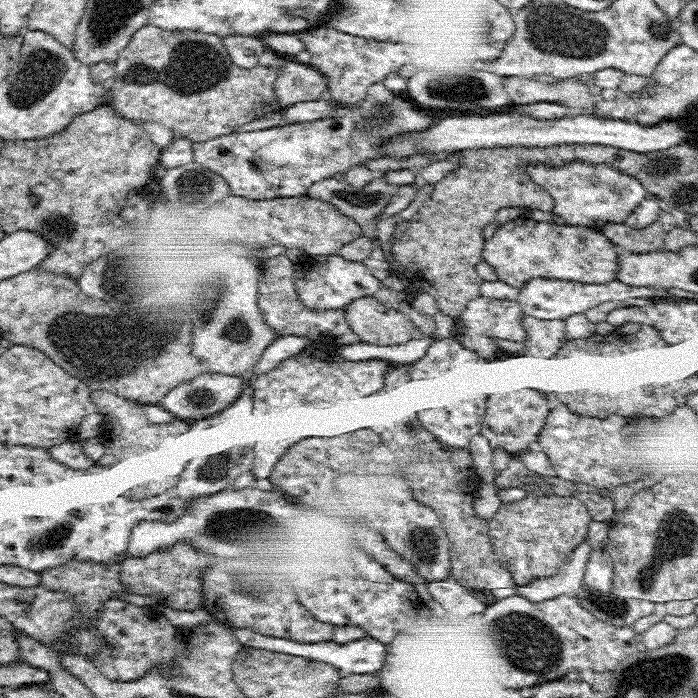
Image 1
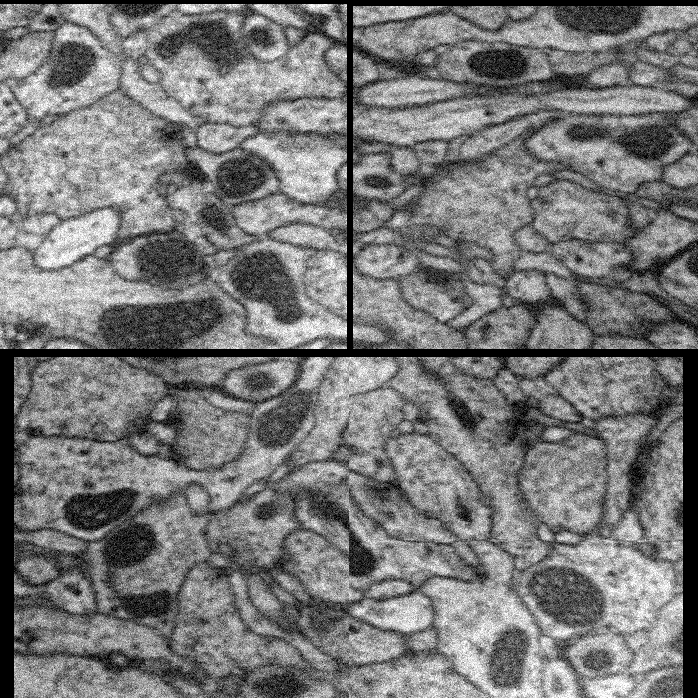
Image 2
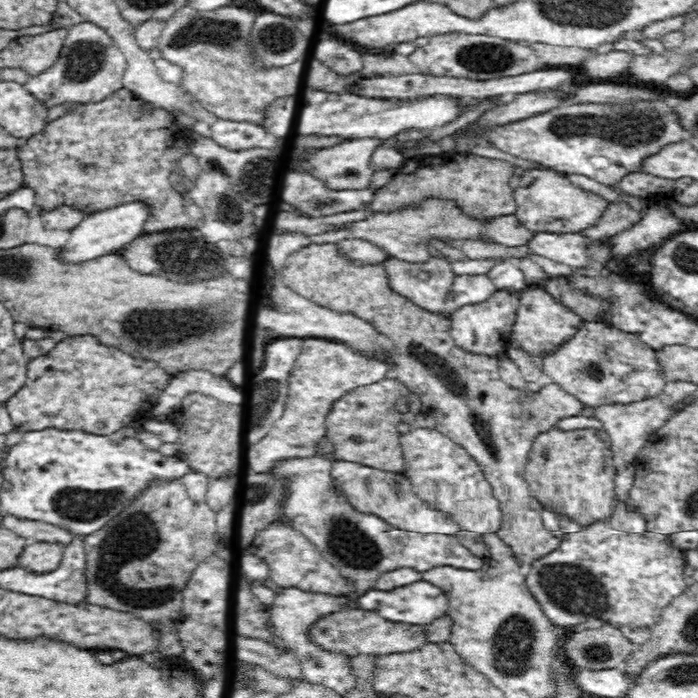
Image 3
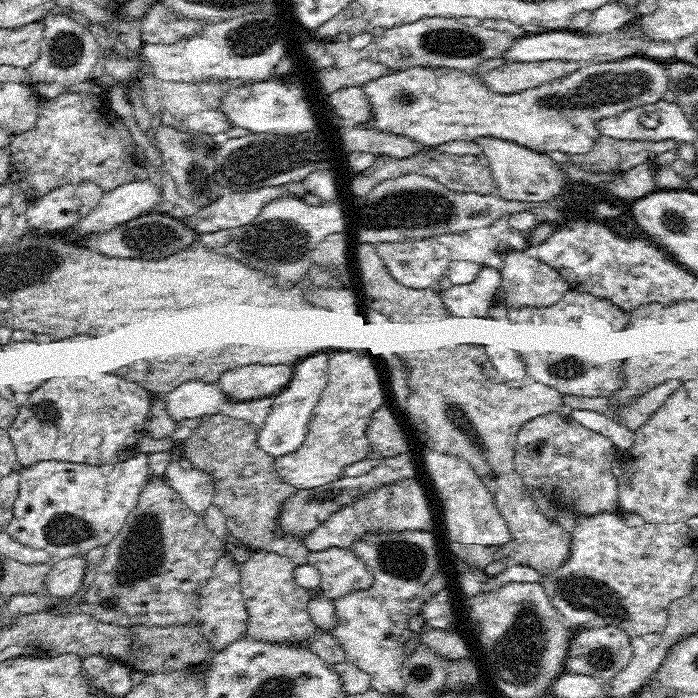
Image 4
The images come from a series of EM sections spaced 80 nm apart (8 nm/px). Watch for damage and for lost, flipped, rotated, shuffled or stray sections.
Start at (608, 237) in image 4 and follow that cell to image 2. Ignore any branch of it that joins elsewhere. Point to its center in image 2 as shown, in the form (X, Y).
(674, 339)

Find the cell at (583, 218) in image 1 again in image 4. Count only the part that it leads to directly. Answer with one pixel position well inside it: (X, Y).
(434, 107)

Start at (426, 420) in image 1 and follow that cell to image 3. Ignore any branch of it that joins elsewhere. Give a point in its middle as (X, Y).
(485, 328)

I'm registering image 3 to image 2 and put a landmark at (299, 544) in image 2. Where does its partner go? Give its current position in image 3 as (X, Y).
(269, 533)

